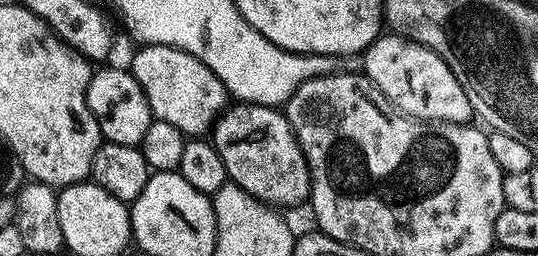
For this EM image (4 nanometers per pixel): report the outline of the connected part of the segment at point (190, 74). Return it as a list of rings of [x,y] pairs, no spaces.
[[[142,45],[139,50],[128,69],[148,99],[153,120],[172,123],[172,127],[190,139],[209,134],[228,105],[228,94],[220,78],[203,61],[182,49],[170,45]]]

